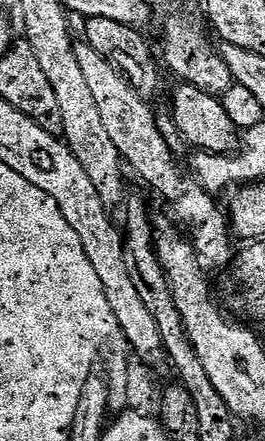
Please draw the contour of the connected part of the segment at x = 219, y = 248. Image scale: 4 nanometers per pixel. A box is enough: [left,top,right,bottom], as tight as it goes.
[75,42,233,267]

